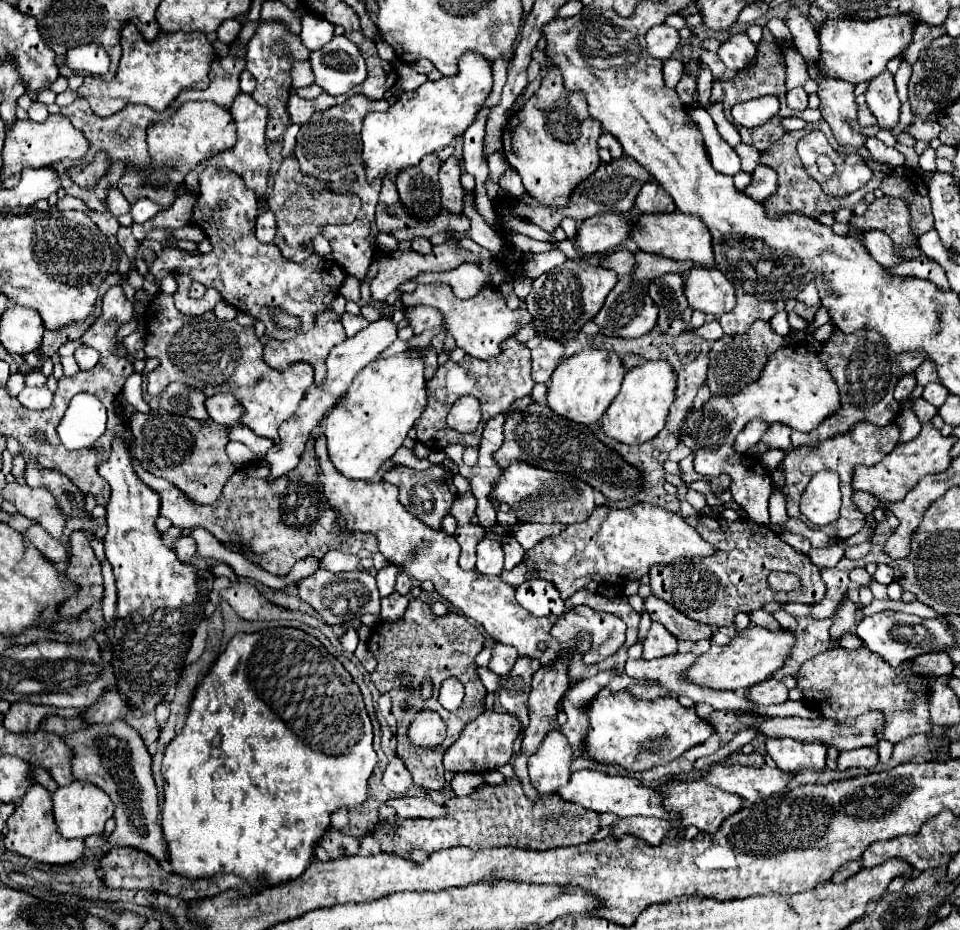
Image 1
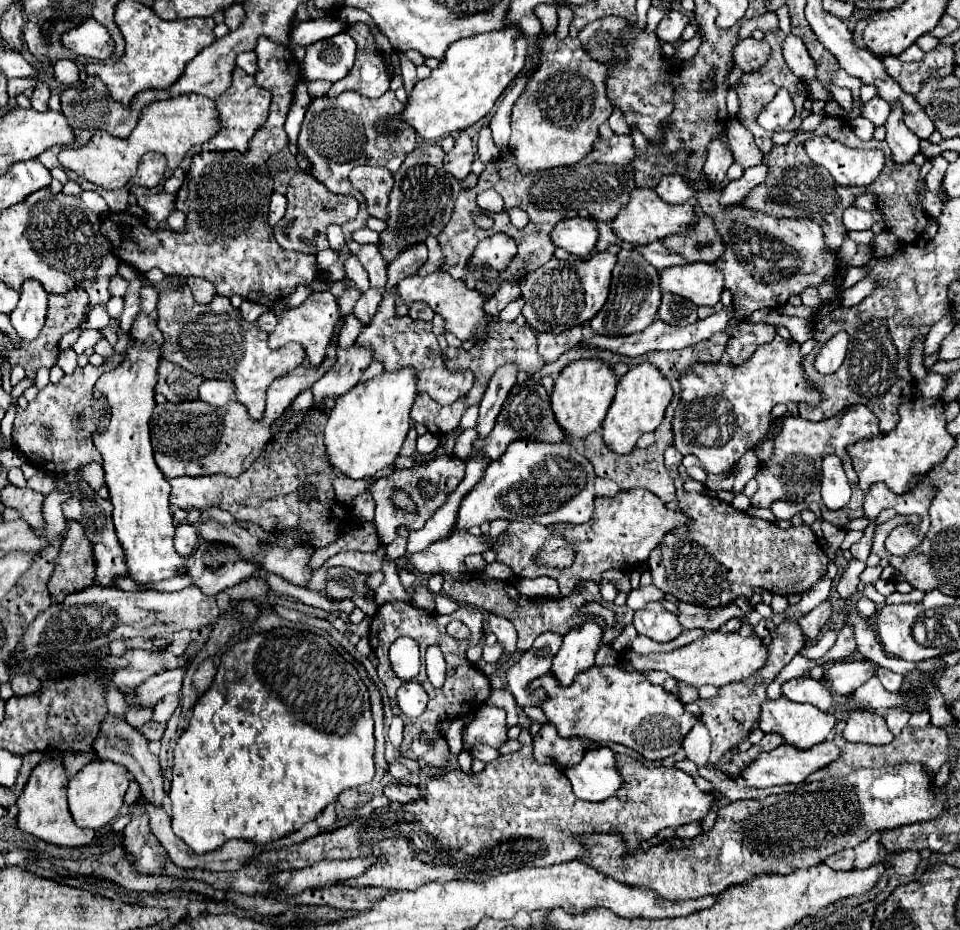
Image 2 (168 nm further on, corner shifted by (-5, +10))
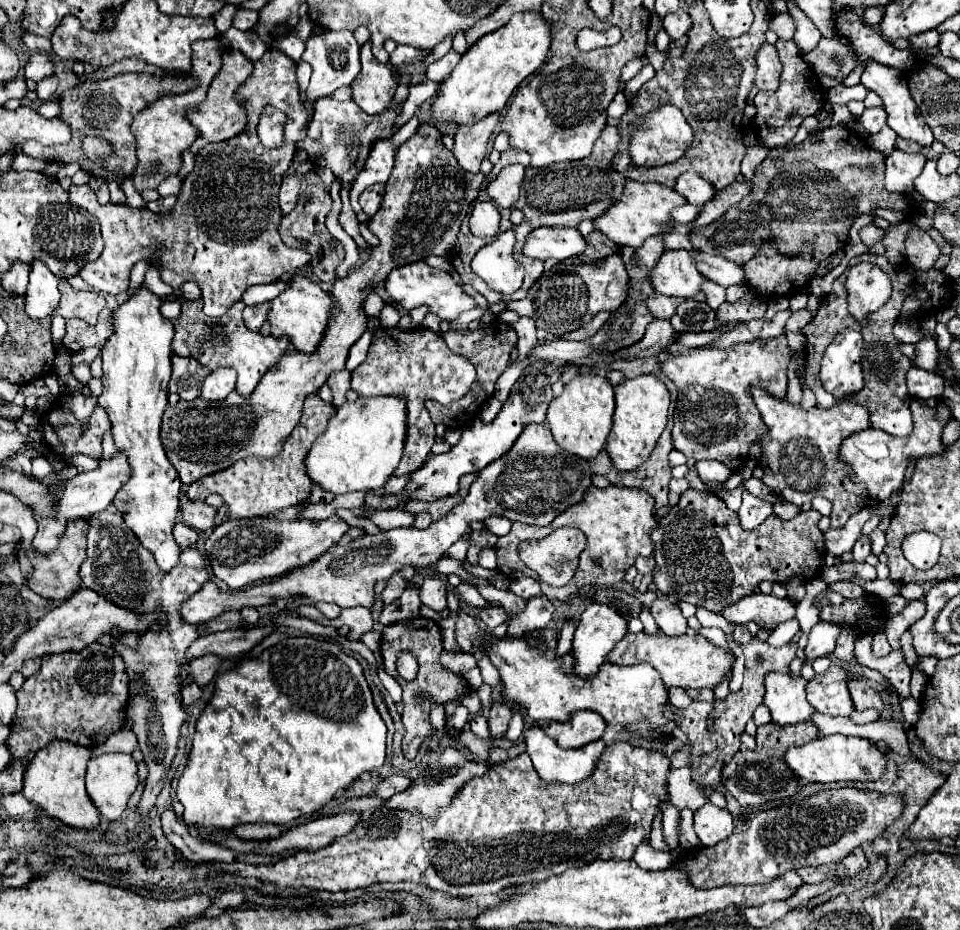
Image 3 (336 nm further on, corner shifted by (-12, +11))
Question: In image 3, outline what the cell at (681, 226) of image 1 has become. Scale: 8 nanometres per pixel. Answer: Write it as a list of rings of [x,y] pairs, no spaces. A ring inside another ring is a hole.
[[[628,179],[624,187],[624,195],[620,197],[620,203],[614,203],[606,215],[602,215],[600,219],[594,219],[594,225],[618,247],[624,247],[624,245],[640,247],[648,237],[658,235],[672,227],[670,213],[680,205],[686,205],[686,199],[678,195],[674,189],[660,183],[638,183]]]

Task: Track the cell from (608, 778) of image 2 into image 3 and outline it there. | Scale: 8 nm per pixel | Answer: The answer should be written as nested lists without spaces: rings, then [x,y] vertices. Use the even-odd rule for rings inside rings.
[[[532,727],[526,731],[526,751],[534,763],[534,769],[538,771],[538,775],[546,781],[560,781],[560,783],[580,783],[584,779],[588,779],[592,775],[592,771],[598,765],[598,759],[602,755],[602,751],[606,749],[604,741],[594,741],[588,743],[586,747],[580,749],[562,749],[556,745],[554,739],[550,739],[542,729]]]

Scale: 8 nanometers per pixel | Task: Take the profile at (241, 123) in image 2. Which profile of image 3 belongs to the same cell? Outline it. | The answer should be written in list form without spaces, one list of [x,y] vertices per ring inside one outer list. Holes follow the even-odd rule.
[[[228,49],[224,55],[222,55],[224,63],[222,63],[222,69],[220,73],[214,77],[214,81],[210,83],[208,87],[208,95],[206,95],[206,101],[198,103],[190,113],[188,113],[188,119],[198,127],[198,131],[202,133],[196,143],[190,147],[192,153],[198,153],[198,149],[202,149],[206,143],[218,143],[218,141],[226,141],[226,139],[232,139],[232,137],[238,137],[244,129],[246,129],[246,123],[248,123],[248,113],[244,109],[242,103],[238,103],[236,99],[236,91],[246,83],[246,79],[252,75],[254,71],[254,65],[236,49]]]

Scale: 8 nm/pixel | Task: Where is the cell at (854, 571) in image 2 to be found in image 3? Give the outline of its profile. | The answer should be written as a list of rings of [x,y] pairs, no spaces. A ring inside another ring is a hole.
[[[860,537],[860,539],[856,541],[854,549],[852,549],[854,561],[856,561],[856,563],[864,563],[870,553],[872,553],[872,551],[870,551],[870,539],[868,539],[868,537]]]

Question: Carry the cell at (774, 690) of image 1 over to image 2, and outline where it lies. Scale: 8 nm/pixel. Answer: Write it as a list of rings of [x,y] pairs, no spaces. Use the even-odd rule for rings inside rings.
[[[797,678],[783,684],[783,694],[793,702],[813,704],[823,712],[829,712],[833,708],[833,694],[825,680],[813,680],[813,678]]]

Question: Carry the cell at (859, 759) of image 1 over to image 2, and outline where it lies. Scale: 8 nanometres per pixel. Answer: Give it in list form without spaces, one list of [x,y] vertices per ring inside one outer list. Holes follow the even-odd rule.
[[[851,710],[843,736],[849,742],[865,744],[889,744],[893,740],[893,734],[889,732],[885,718],[869,710]]]

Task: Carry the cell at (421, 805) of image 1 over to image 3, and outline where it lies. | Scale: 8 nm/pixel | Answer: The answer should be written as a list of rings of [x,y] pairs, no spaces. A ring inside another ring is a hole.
[[[390,775],[376,787],[376,795],[382,797],[382,799],[390,799],[392,795],[406,791],[410,787],[410,783],[412,781],[408,777],[404,777],[404,775]]]

